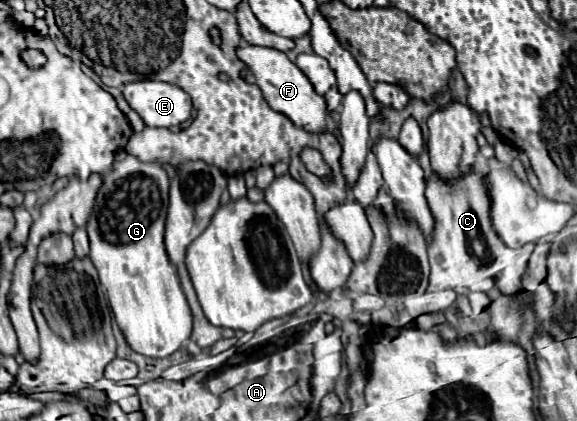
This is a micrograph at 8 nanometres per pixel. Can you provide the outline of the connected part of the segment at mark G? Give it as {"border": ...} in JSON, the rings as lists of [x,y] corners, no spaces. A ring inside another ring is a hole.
{"border":[[[126,156],[124,160],[114,162],[112,170],[104,174],[104,184],[98,190],[96,204],[94,204],[94,210],[92,210],[92,216],[88,220],[88,228],[86,228],[88,230],[88,236],[90,236],[90,260],[96,266],[98,276],[100,276],[100,282],[102,282],[106,294],[108,294],[108,300],[110,300],[110,306],[112,306],[112,312],[114,312],[114,318],[116,318],[116,322],[118,322],[118,326],[120,326],[120,330],[122,330],[128,346],[134,352],[144,354],[148,358],[166,358],[166,356],[174,354],[186,342],[186,338],[190,338],[190,334],[192,334],[192,312],[190,312],[190,306],[188,306],[186,296],[182,292],[176,266],[170,262],[170,258],[166,254],[166,248],[164,248],[164,220],[166,220],[166,208],[168,208],[168,184],[170,184],[170,180],[168,180],[164,168],[158,162],[142,162],[136,156]]]}

